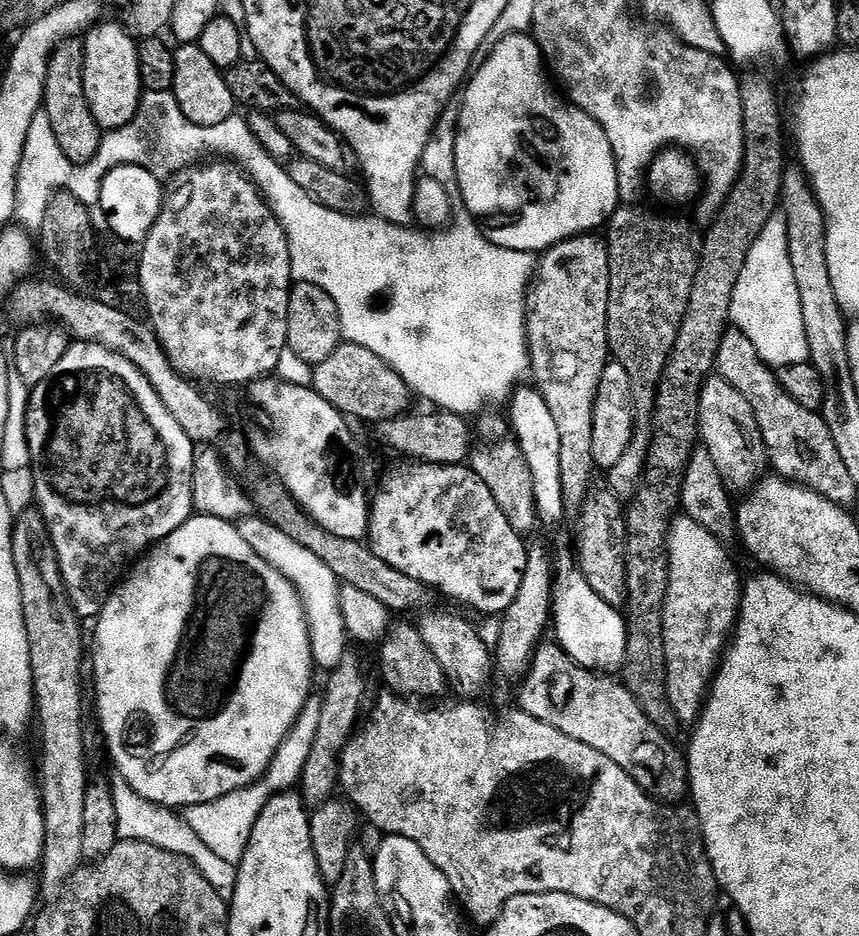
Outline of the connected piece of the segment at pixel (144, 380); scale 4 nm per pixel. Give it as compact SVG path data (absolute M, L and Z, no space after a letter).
M137 369L135 372L126 374L125 378L128 378L128 380L134 384L134 388L136 388L135 392L138 392L138 396L140 396L140 402L142 402L140 408L142 408L152 420L156 420L156 422L162 420L162 422L168 422L166 426L170 426L168 430L164 430L164 432L170 432L170 434L162 434L162 436L164 436L166 444L172 448L172 450L170 450L172 470L170 471L170 478L165 490L151 503L151 510L149 511L152 538L157 538L158 541L162 541L167 539L171 533L178 531L195 513L196 482L194 482L194 472L196 470L196 452L194 449L196 449L196 444L190 436L184 432L181 424L172 422L172 420L166 416L166 412L164 412L164 408L162 408L164 402L162 402L160 394L158 394L154 386L152 386L152 382L150 382L146 374Z

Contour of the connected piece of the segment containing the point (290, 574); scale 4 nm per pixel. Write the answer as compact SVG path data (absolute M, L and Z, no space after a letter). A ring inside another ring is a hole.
M253 514L239 521L237 528L250 548L269 566L282 573L299 593L309 623L315 665L319 669L328 669L328 672L341 669L350 644L340 597L342 581L330 570L330 566L326 566L326 562L322 562L322 558L295 542L294 538L288 538L282 530L269 524L267 518Z

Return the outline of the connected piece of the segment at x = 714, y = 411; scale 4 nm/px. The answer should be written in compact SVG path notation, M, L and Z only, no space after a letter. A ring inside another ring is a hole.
M717 374L706 381L701 391L698 426L699 441L706 448L709 465L719 471L729 490L748 490L763 479L769 454L754 410L742 394Z

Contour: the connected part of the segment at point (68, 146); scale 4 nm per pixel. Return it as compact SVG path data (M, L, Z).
M72 38L63 43L52 55L49 74L46 75L43 115L50 120L66 157L77 166L89 161L98 151L102 129L91 113L84 89L84 46L79 39Z

